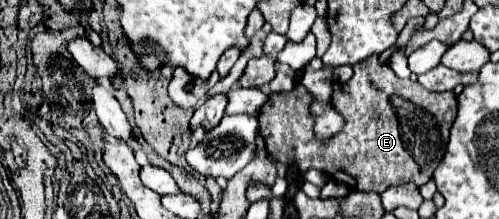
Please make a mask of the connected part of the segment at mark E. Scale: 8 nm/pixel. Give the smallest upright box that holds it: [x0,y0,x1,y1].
[259,54,457,194]

